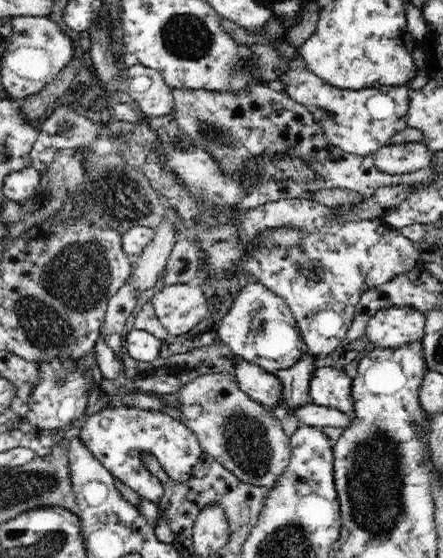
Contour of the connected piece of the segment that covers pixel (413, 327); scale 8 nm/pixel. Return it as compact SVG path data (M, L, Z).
M410 306L381 308L367 322L365 335L377 348L399 348L422 340L427 317Z

